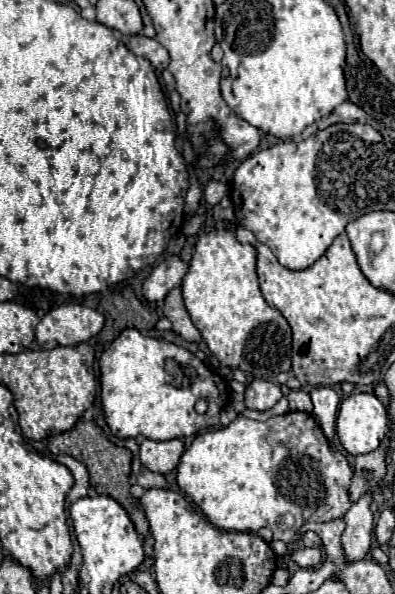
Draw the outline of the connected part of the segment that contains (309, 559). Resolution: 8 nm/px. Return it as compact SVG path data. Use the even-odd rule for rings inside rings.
M301 548L293 554L293 560L301 566L301 568L317 568L323 560L323 554L319 548Z

